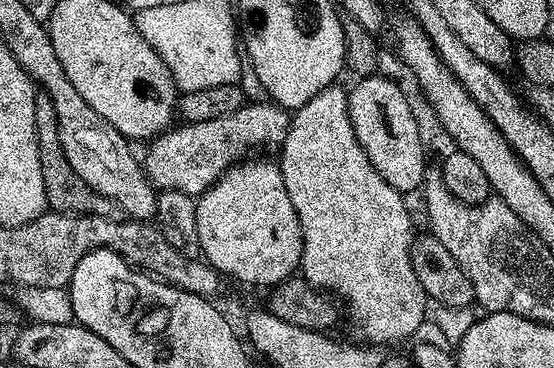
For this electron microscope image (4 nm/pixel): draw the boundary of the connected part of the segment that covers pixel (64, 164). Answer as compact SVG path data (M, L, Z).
M42 90L36 91L35 93L33 122L35 123L35 129L37 130L39 157L41 158L41 182L45 186L47 208L52 212L71 212L74 216L104 216L105 218L113 218L114 220L124 219L125 214L121 210L121 206L117 206L117 202L113 202L109 198L97 194L97 190L93 190L93 186L89 186L85 182L85 178L81 178L81 174L77 174L77 170L73 170L73 166L69 166L69 162L61 150L61 142L59 141L57 110L53 110L53 102L49 98L49 94L45 94Z

